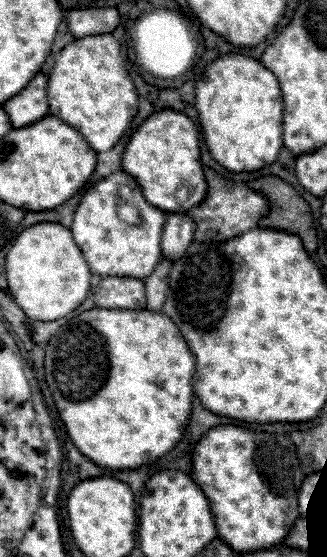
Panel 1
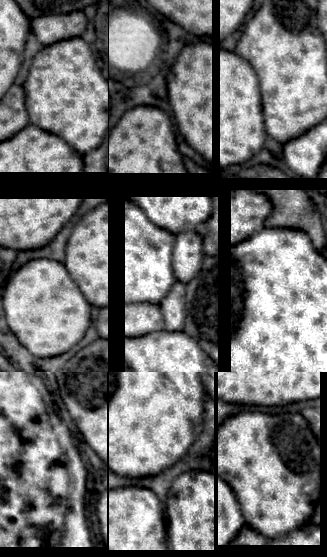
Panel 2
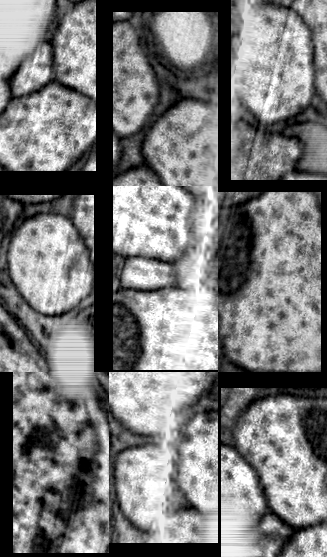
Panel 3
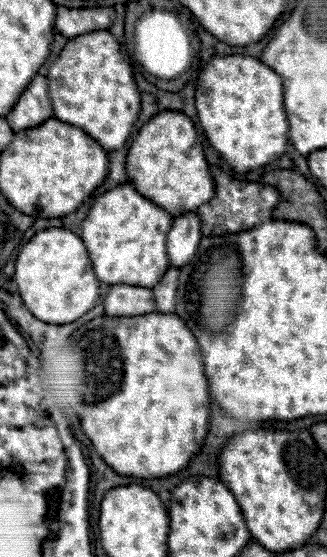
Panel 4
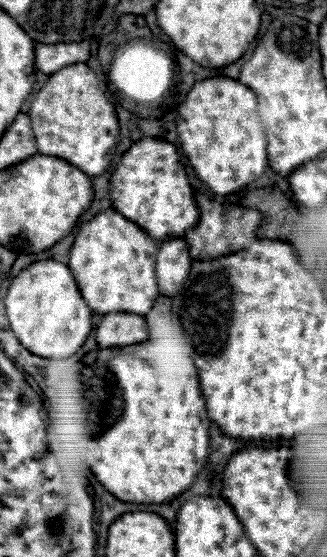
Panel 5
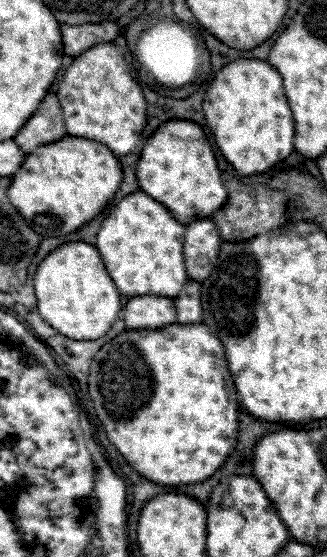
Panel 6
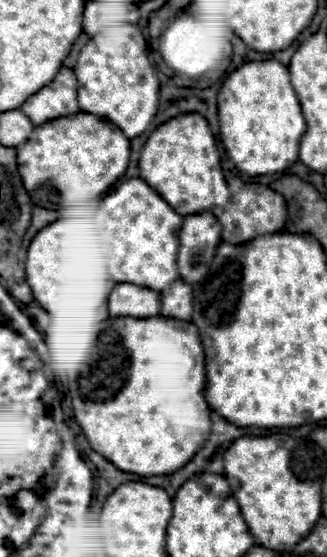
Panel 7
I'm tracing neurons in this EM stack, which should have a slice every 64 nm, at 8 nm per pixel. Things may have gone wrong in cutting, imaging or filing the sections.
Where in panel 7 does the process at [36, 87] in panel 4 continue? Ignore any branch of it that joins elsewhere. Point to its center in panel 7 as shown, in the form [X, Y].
[60, 98]

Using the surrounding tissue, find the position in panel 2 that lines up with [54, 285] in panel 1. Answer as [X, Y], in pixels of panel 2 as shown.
[54, 318]

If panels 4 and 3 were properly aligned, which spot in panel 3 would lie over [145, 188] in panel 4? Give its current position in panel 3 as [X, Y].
[164, 178]

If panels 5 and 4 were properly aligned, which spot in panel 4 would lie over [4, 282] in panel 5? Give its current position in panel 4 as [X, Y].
[16, 247]

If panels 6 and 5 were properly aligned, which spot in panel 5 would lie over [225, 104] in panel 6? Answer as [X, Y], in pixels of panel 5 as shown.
[198, 126]

